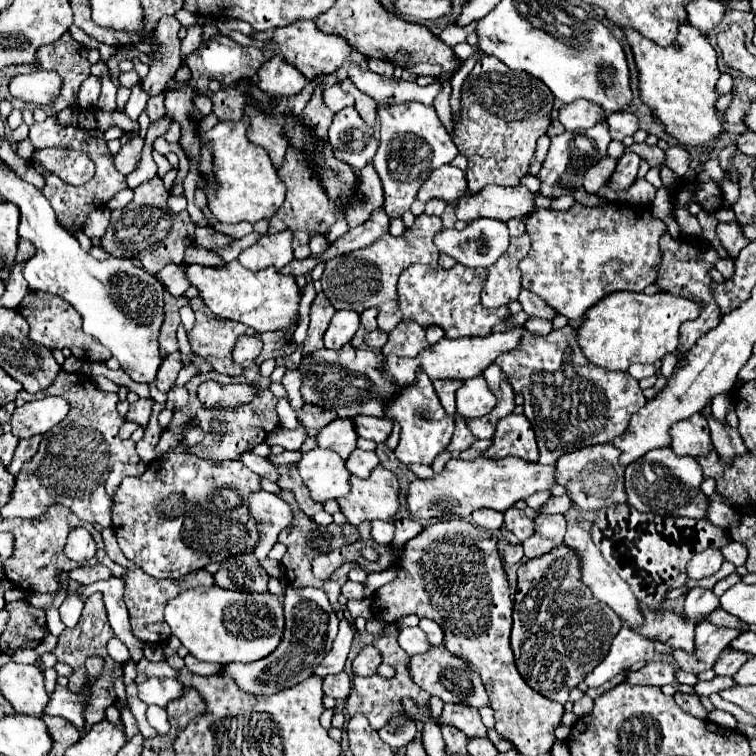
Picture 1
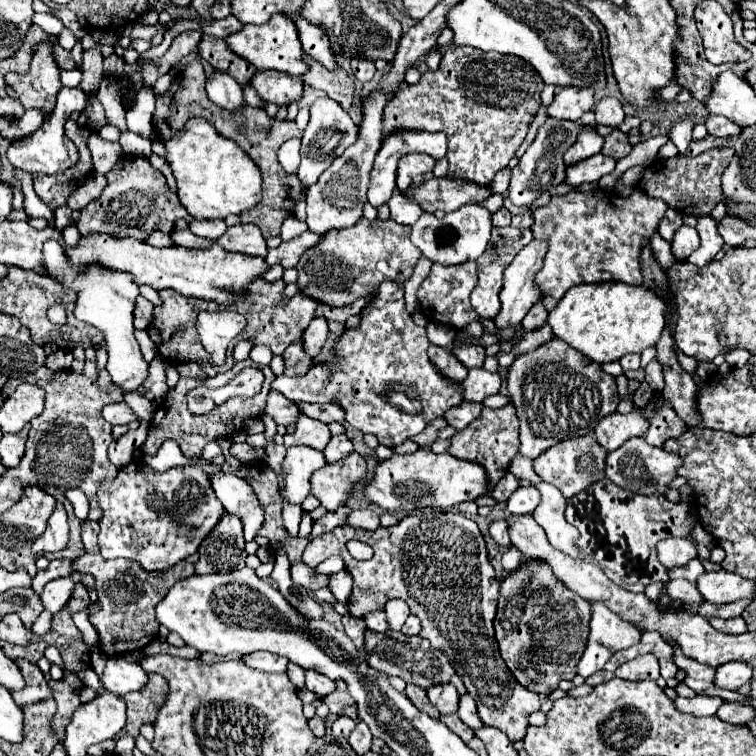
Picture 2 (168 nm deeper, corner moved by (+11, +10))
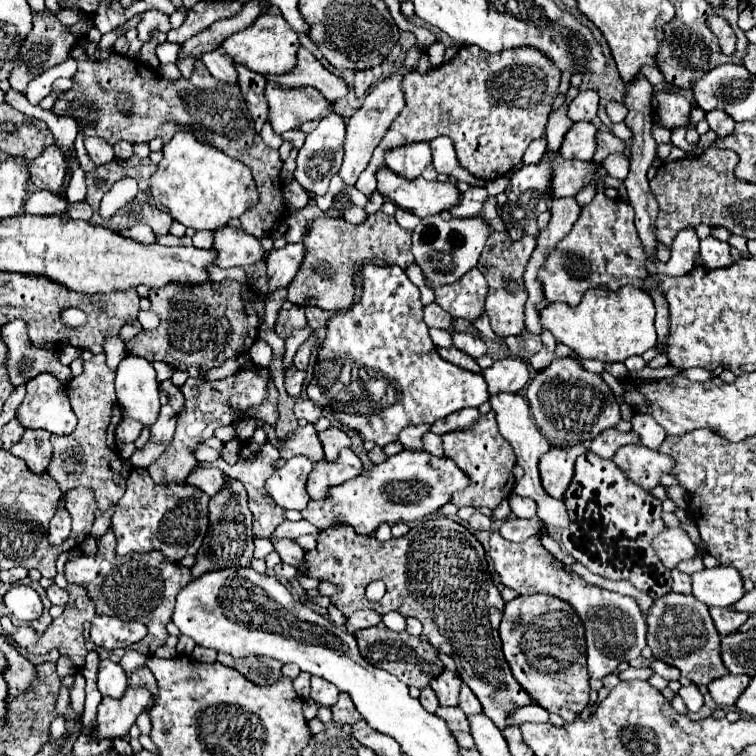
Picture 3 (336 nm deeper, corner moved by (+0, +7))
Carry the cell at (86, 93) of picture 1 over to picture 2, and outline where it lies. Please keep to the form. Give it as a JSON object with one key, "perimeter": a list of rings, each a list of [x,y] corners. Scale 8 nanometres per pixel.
{"perimeter":[[[62,87],[58,93],[58,99],[56,99],[52,117],[48,117],[36,133],[10,143],[6,155],[8,155],[8,161],[12,163],[12,167],[22,169],[26,173],[46,173],[46,175],[54,175],[54,173],[62,173],[64,169],[70,169],[78,161],[78,151],[76,151],[76,145],[66,137],[64,123],[72,111],[84,109],[84,105],[86,105],[86,97],[78,87],[72,87],[72,89]]]}

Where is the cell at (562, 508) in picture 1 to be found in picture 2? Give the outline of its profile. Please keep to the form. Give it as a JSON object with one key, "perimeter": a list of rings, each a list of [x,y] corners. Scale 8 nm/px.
{"perimeter":[[[518,487],[508,499],[508,511],[512,515],[530,515],[540,503],[540,493],[534,487]]]}

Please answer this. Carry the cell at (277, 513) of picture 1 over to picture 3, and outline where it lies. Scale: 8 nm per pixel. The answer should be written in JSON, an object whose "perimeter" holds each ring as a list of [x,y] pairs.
{"perimeter":[[[195,468],[187,476],[187,484],[195,484],[197,488],[203,488],[209,496],[219,494],[227,486],[227,474],[221,472],[219,468]]]}

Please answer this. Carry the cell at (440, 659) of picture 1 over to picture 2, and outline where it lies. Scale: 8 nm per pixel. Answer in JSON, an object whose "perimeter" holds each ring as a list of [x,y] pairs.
{"perimeter":[[[366,631],[364,649],[366,649],[368,665],[378,669],[380,673],[402,677],[406,683],[414,683],[422,689],[428,689],[438,683],[448,683],[450,677],[454,675],[452,663],[448,661],[448,657],[442,651],[432,649],[432,645],[422,637],[408,637],[402,631],[388,631],[388,633]]]}

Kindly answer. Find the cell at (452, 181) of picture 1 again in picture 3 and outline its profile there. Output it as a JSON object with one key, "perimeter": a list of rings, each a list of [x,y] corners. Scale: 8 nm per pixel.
{"perimeter":[[[419,142],[419,144],[409,144],[409,146],[387,152],[385,162],[387,162],[387,168],[393,170],[395,174],[407,180],[415,180],[433,162],[433,156],[431,156],[429,144]]]}

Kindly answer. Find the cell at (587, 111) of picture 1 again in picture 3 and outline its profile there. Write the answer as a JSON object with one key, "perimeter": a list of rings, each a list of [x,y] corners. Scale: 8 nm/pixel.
{"perimeter":[[[581,90],[577,98],[569,104],[569,118],[573,122],[593,120],[599,108],[599,94],[595,90]]]}

